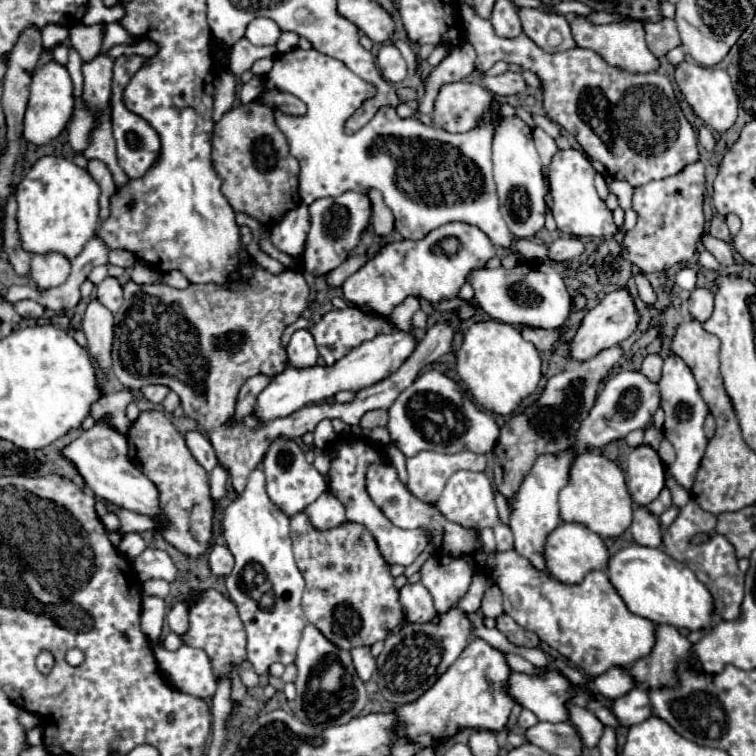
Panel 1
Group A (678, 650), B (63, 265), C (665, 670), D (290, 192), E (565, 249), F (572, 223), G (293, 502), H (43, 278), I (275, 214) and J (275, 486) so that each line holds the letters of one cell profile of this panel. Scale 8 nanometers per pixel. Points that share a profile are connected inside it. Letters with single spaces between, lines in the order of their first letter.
A C
B H
D I
E
F
G J

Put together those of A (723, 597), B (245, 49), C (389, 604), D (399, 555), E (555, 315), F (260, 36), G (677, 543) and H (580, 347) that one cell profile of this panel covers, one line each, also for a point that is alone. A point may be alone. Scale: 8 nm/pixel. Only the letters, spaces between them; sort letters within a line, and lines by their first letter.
A G
B
C
D
E
F
H

